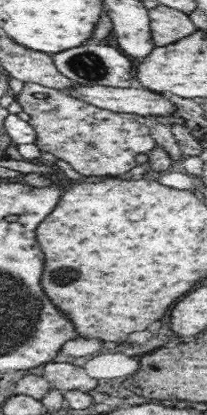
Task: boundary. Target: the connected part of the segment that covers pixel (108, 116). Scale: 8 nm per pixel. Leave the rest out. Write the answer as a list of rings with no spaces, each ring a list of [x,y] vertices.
[[[26,82],[18,102],[22,111],[31,116],[28,124],[37,132],[35,144],[43,152],[51,152],[65,160],[83,176],[123,176],[137,166],[135,156],[148,154],[157,145],[150,129],[150,119],[142,115],[101,109],[35,82]]]

